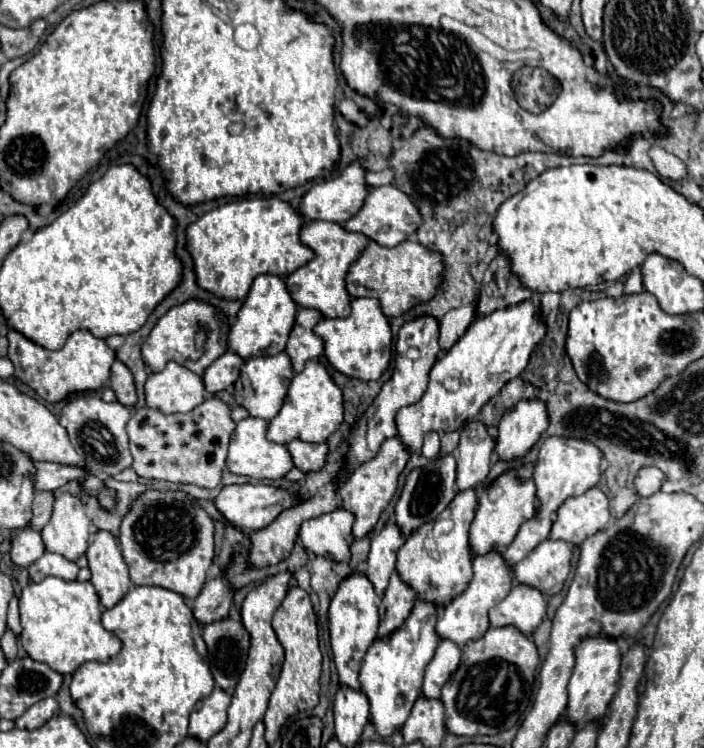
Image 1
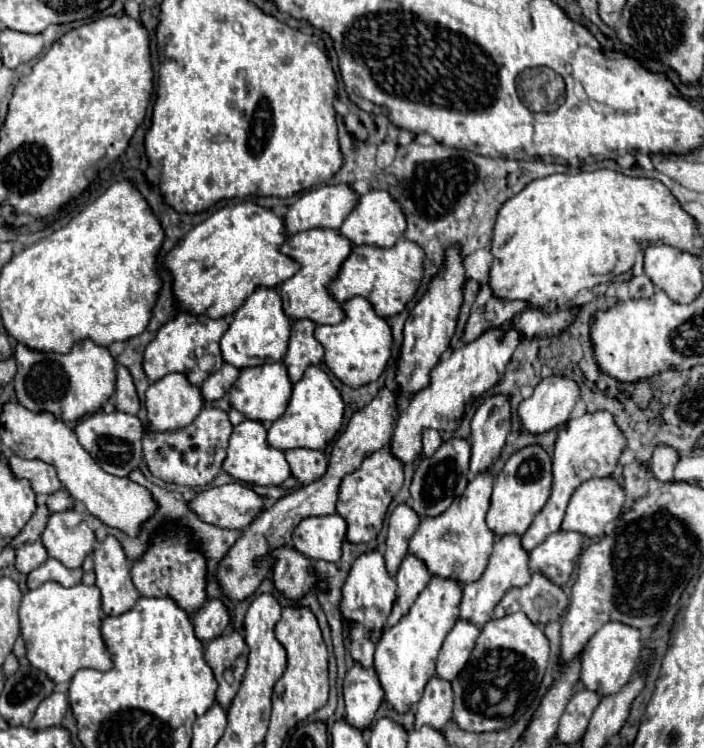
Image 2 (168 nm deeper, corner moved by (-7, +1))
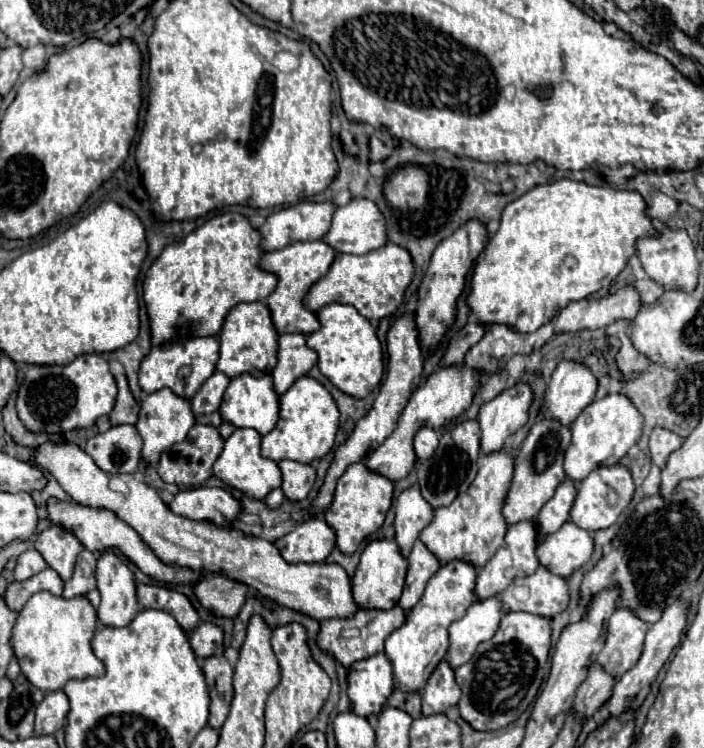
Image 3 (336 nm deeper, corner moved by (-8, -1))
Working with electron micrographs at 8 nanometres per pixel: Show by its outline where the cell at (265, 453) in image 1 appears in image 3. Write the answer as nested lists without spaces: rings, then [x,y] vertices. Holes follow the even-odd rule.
[[[236,429],[224,443],[224,451],[214,463],[214,475],[226,485],[240,489],[248,497],[264,499],[272,489],[282,485],[282,471],[276,461],[260,455],[260,433],[256,429]]]

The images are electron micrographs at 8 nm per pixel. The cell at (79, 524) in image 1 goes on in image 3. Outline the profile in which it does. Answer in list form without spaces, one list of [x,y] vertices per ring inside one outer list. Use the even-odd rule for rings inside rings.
[[[50,525],[38,535],[34,547],[40,551],[48,567],[58,571],[64,581],[72,577],[82,543],[70,531],[66,531],[62,525]]]

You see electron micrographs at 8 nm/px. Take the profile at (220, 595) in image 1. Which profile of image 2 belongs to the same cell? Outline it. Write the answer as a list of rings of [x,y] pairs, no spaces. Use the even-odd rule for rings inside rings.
[[[213,599],[213,601],[207,601],[197,613],[191,615],[191,621],[193,621],[193,627],[195,627],[195,637],[203,643],[223,635],[229,627],[229,613],[227,613],[227,607]]]

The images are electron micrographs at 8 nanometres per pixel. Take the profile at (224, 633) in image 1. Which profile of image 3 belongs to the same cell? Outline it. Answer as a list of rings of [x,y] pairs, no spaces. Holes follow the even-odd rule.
[[[212,655],[202,659],[202,671],[206,675],[206,683],[210,687],[210,699],[212,699],[208,723],[214,729],[220,729],[224,719],[228,717],[230,701],[234,697],[234,687],[232,687],[234,669],[224,655]]]

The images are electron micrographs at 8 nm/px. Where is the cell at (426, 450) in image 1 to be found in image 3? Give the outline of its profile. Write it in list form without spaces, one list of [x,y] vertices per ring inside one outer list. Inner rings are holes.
[[[422,427],[422,429],[416,433],[416,437],[414,437],[414,451],[416,451],[418,459],[420,459],[420,461],[430,459],[430,457],[434,455],[436,447],[438,447],[438,437],[436,437],[436,433],[434,433],[432,429],[428,429],[428,427]]]

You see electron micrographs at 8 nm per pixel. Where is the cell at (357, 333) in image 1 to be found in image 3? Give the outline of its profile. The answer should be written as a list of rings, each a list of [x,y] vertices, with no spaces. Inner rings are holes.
[[[330,303],[318,311],[318,319],[322,327],[310,333],[306,343],[318,353],[318,367],[322,375],[326,375],[346,395],[360,399],[366,397],[374,387],[378,387],[384,375],[384,353],[376,329],[352,305]]]

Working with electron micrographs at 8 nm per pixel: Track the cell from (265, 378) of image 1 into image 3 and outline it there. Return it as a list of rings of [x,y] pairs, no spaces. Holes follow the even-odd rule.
[[[242,373],[234,377],[228,385],[228,391],[224,393],[224,403],[220,405],[220,413],[224,421],[236,427],[252,427],[262,435],[272,431],[272,427],[276,427],[278,413],[280,413],[280,395],[274,389],[272,377],[270,375],[256,377],[250,373]]]

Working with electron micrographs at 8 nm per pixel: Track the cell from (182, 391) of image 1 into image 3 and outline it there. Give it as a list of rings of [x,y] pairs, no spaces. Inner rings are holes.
[[[160,389],[150,393],[142,405],[140,405],[140,419],[136,423],[136,429],[140,431],[142,439],[144,439],[144,447],[142,447],[142,459],[146,463],[158,463],[158,457],[164,449],[172,447],[172,443],[178,443],[186,437],[186,433],[190,431],[190,427],[194,425],[196,417],[192,411],[192,405],[188,399],[178,397],[172,389]]]

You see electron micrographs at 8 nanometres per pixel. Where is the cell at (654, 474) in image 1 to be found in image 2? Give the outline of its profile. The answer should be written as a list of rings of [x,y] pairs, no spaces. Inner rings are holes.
[[[657,445],[653,449],[653,459],[651,459],[651,471],[655,479],[663,483],[673,481],[673,469],[677,461],[679,461],[679,455],[675,453],[675,449],[671,449],[669,445]]]

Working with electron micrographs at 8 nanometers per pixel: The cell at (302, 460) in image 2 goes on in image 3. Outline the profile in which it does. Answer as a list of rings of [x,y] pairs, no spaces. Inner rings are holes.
[[[284,459],[278,463],[282,471],[282,489],[284,495],[292,501],[302,501],[308,497],[316,481],[316,469],[310,463],[298,463]]]

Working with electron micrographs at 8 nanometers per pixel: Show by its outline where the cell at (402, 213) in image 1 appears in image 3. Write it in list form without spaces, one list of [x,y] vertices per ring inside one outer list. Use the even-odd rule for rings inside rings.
[[[352,199],[348,205],[338,207],[332,219],[330,231],[324,235],[324,241],[332,245],[338,253],[352,253],[352,255],[362,255],[374,249],[380,249],[388,243],[388,233],[386,233],[386,221],[382,211],[376,207],[374,201],[370,199]]]

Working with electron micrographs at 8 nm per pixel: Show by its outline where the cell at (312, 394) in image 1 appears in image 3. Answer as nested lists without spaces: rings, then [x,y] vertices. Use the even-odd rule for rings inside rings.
[[[304,375],[280,397],[280,419],[276,427],[262,437],[262,455],[272,461],[292,459],[300,463],[322,459],[334,447],[338,423],[340,411],[330,391],[314,377]]]

